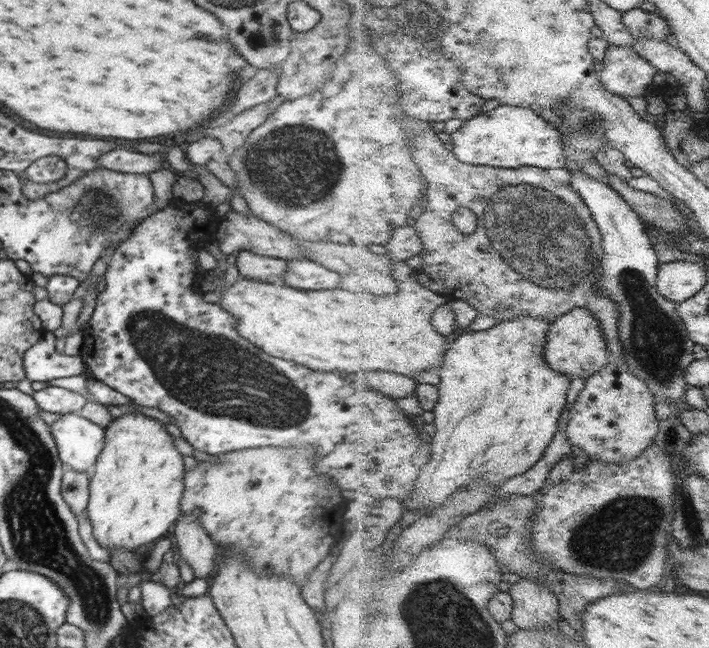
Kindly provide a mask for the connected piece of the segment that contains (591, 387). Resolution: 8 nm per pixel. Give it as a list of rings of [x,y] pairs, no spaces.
[[[612,360],[586,382],[586,388],[572,407],[567,428],[569,439],[576,446],[581,447],[589,458],[598,458],[602,462],[626,464],[640,458],[654,445],[656,436],[660,432],[660,418],[654,407],[655,402],[659,400],[656,399],[655,392],[644,379],[638,377],[626,362],[618,360]]]

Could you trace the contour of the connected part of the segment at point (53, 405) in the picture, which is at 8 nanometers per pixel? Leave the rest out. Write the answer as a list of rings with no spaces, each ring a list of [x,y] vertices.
[[[57,386],[46,387],[42,390],[36,388],[33,397],[41,410],[57,412],[61,415],[78,413],[87,402],[80,393]]]

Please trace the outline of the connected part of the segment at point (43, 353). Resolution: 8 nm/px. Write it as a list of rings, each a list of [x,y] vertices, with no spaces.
[[[47,331],[42,338],[23,354],[23,367],[26,379],[36,382],[49,382],[83,374],[85,364],[81,355],[68,356],[58,353],[56,337]]]

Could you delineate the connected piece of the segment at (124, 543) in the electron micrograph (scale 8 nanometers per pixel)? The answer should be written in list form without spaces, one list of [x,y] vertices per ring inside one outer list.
[[[132,412],[113,418],[105,428],[104,448],[96,459],[89,479],[87,515],[93,526],[93,536],[100,546],[107,548],[110,555],[110,547],[135,552],[142,545],[158,541],[181,516],[181,498],[185,490],[184,460],[164,425],[158,419]]]

